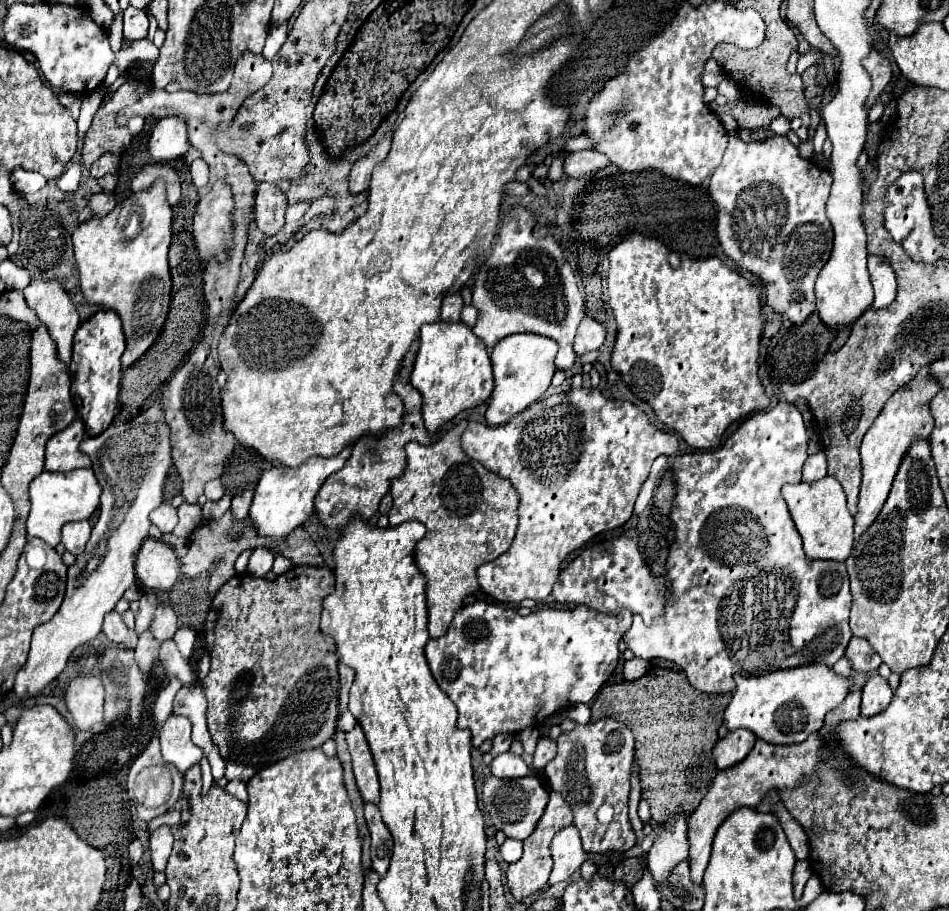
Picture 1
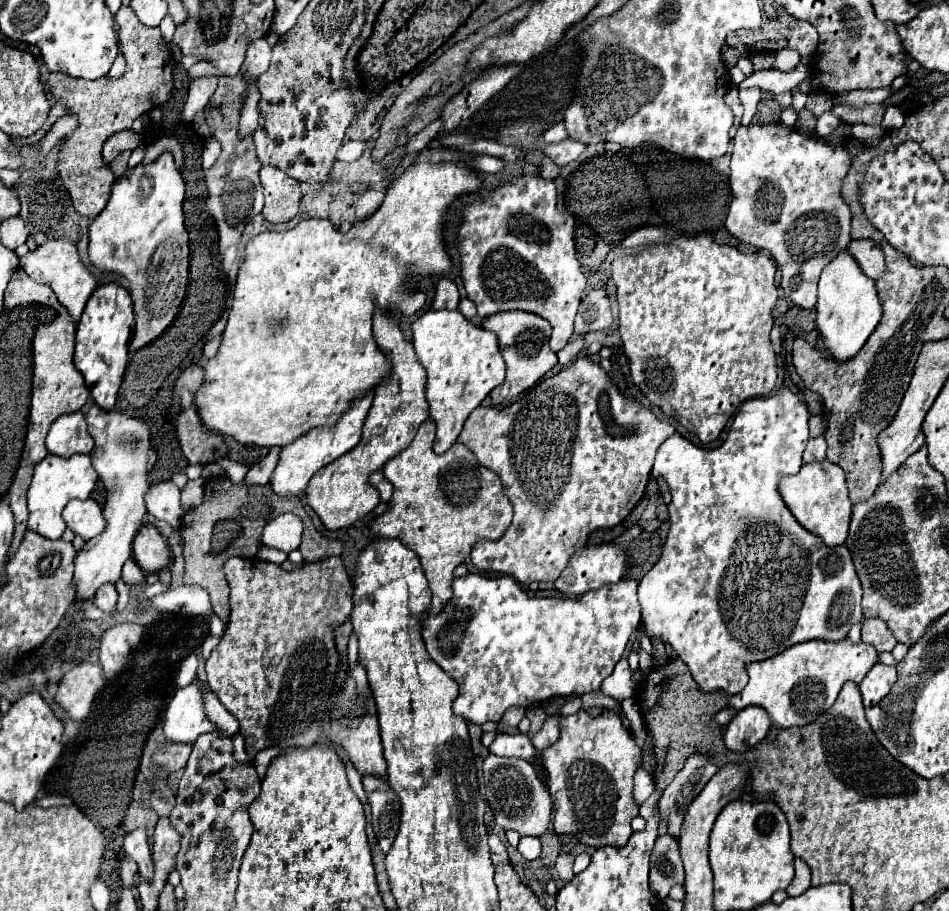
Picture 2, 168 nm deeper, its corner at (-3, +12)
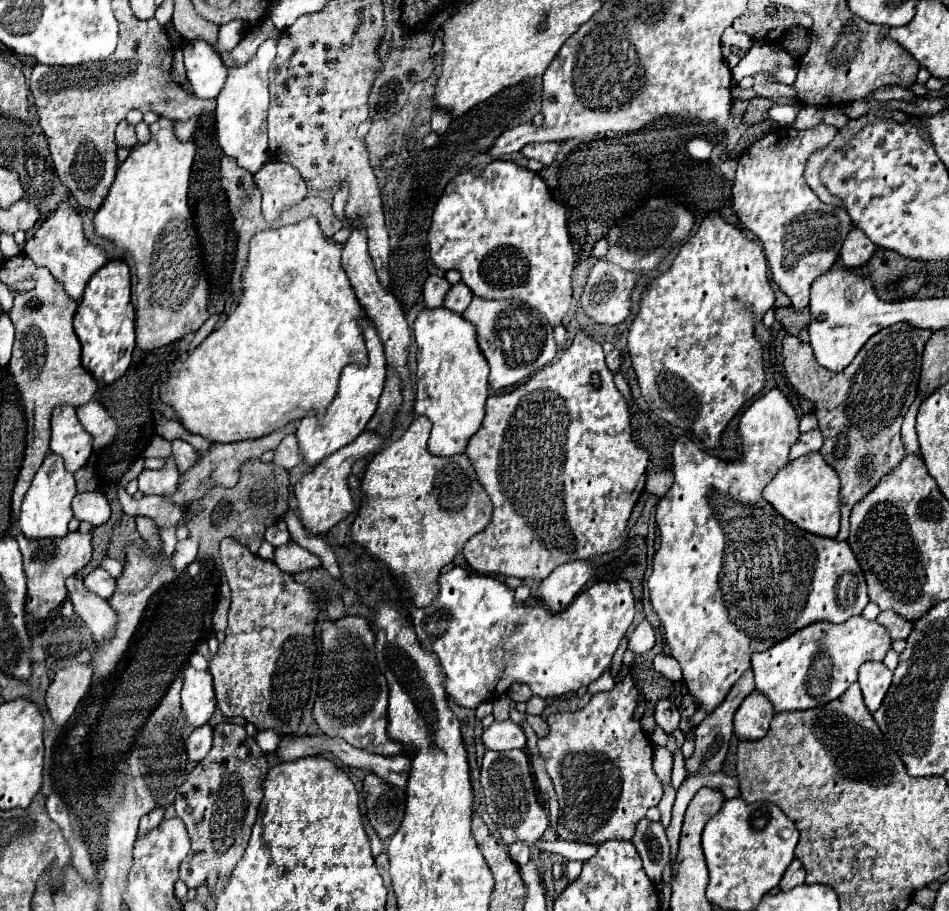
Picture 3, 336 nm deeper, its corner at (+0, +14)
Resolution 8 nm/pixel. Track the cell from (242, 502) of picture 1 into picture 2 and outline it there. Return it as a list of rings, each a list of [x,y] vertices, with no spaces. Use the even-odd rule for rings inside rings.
[[[279,446],[271,448],[265,458],[261,458],[257,464],[251,466],[251,470],[245,476],[245,482],[247,484],[267,484],[271,480],[271,474],[273,474],[277,462],[279,462],[279,454],[281,454]]]

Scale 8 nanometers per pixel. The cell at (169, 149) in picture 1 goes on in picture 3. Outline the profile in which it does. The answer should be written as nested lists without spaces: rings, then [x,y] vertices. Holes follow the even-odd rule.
[[[188,40],[184,46],[184,66],[188,82],[198,98],[214,100],[226,82],[226,70],[220,56],[204,40]]]

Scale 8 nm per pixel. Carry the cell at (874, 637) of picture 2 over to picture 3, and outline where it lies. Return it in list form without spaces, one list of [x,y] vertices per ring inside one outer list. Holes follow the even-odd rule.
[[[888,610],[880,612],[876,622],[886,628],[886,632],[890,634],[892,640],[906,640],[912,630],[912,624],[908,624],[906,620],[900,620],[900,616],[896,616],[894,612],[888,612]]]

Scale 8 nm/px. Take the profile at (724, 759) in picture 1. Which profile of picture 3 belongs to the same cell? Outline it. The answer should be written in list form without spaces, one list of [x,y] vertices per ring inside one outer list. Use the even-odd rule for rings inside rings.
[[[754,690],[734,714],[734,734],[740,740],[760,740],[768,732],[772,716],[772,704]]]

